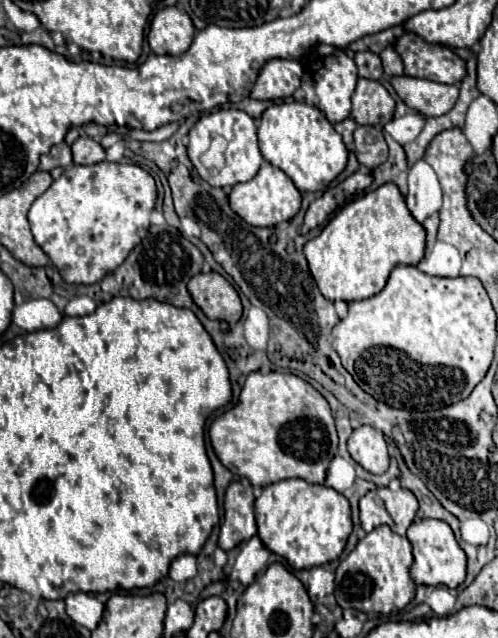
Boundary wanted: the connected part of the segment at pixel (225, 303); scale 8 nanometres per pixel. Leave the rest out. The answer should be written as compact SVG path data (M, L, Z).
M217 272L197 274L189 280L189 292L195 304L211 318L225 322L239 322L243 314L237 290Z

